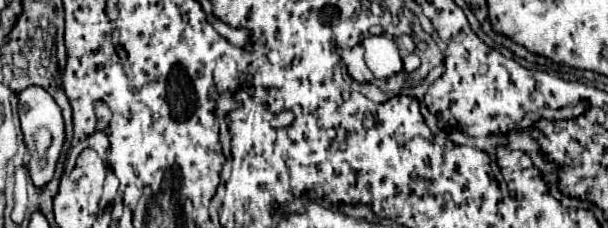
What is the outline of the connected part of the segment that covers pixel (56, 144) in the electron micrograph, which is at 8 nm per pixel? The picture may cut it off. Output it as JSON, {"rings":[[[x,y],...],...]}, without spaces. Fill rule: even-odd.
{"rings":[[[31,85],[19,93],[17,111],[19,111],[19,119],[21,119],[23,141],[25,141],[25,147],[29,151],[29,157],[31,157],[27,171],[29,171],[33,185],[37,189],[41,189],[51,181],[51,177],[55,173],[55,163],[57,163],[61,147],[65,143],[65,123],[63,123],[61,107],[55,103],[55,99],[43,87]]]}

